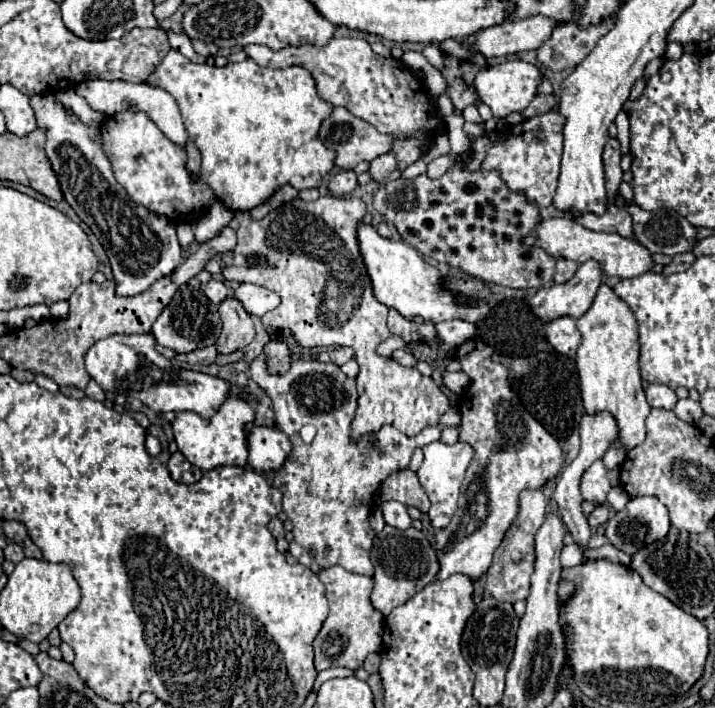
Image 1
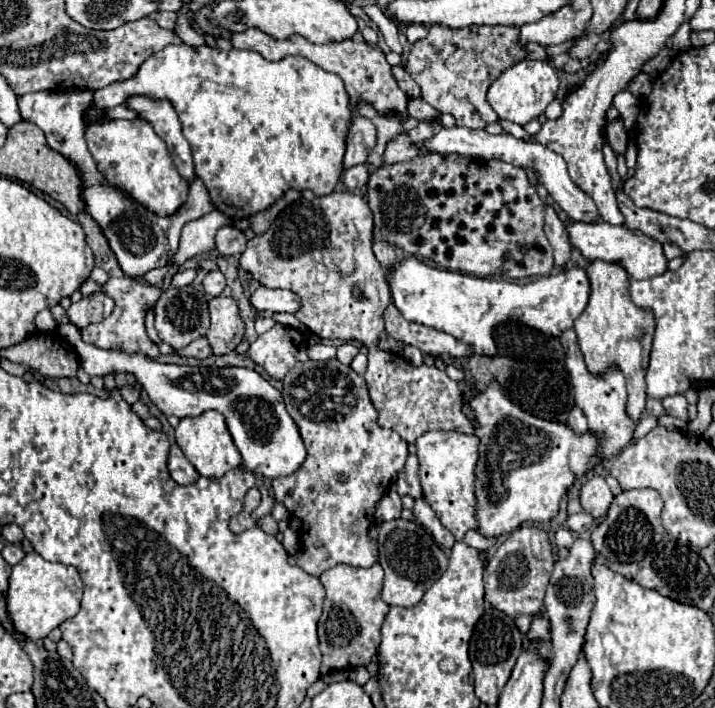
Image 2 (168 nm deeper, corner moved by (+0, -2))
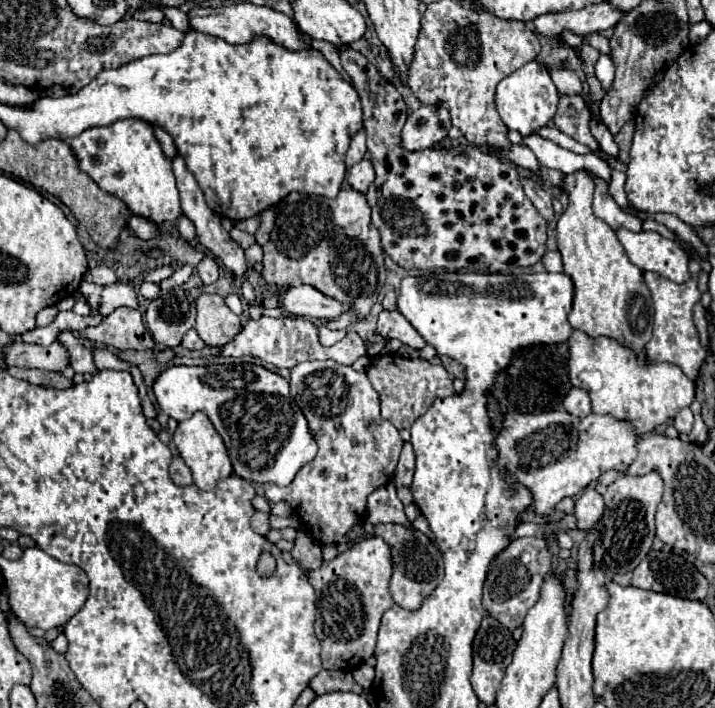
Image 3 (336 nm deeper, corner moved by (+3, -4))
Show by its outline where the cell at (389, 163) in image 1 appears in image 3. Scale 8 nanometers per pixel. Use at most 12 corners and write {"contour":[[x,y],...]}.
{"contour":[[422,105],[402,129],[408,151],[448,137],[450,113]]}

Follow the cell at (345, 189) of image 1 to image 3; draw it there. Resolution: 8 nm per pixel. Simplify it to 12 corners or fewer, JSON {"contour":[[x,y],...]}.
{"contour":[[370,159],[348,169],[348,183],[366,193],[374,181]]}

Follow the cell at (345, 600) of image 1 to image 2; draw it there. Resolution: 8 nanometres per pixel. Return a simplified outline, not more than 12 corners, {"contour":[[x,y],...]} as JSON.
{"contour":[[335,565],[319,619],[321,673],[369,665],[389,605],[383,569]]}

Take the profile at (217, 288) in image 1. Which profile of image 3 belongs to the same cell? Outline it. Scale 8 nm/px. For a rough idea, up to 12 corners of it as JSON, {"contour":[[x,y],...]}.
{"contour":[[212,255],[198,263],[204,285],[218,279],[218,261]]}

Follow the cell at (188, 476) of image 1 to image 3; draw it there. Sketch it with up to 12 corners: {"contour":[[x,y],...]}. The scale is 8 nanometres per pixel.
{"contour":[[180,455],[170,463],[170,477],[176,485],[192,483],[192,473]]}

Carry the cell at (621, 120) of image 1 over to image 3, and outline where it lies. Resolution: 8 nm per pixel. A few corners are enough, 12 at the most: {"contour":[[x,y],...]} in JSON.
{"contour":[[606,53],[596,63],[604,91],[614,81],[614,65]]}

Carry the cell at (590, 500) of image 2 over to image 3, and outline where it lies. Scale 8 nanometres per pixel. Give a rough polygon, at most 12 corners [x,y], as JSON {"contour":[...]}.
{"contour":[[588,485],[576,501],[576,529],[588,531],[602,517],[602,495]]}

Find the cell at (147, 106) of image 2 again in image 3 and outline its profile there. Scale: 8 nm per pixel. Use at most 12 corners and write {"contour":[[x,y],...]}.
{"contour":[[182,157],[174,165],[182,213],[234,279],[250,263],[210,211]]}

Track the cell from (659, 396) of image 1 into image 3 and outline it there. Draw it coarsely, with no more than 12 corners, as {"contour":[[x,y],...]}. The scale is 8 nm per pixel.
{"contour":[[688,407],[678,411],[674,427],[678,433],[692,431],[694,415]]}

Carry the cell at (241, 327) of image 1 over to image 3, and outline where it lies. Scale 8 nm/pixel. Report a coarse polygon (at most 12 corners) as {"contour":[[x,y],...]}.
{"contour":[[220,295],[196,299],[196,331],[222,347],[242,329]]}

